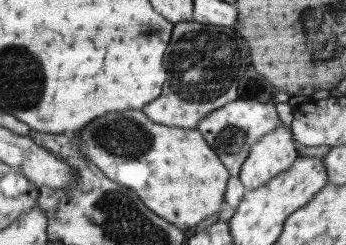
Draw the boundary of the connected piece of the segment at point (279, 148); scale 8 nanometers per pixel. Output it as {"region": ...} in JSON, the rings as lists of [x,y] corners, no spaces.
{"region":[[[279,126],[263,135],[249,150],[239,177],[246,191],[266,186],[298,158],[292,128]]]}

